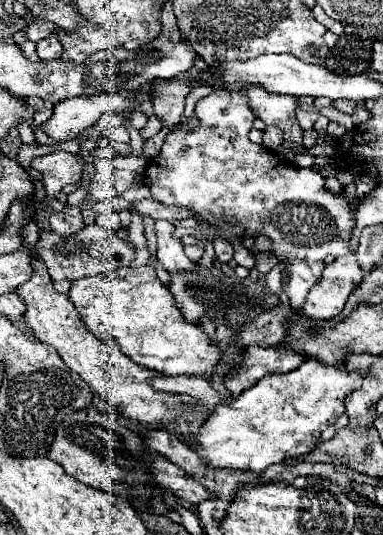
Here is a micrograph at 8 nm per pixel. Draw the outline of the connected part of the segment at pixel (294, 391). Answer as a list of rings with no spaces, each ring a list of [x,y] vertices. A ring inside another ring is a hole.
[[[308,357],[298,369],[282,375],[266,375],[254,387],[240,393],[240,397],[228,405],[218,405],[198,433],[198,445],[190,445],[192,451],[202,455],[210,467],[242,469],[264,473],[268,465],[282,463],[290,457],[306,455],[316,445],[320,433],[332,425],[344,413],[344,397],[362,385],[364,375],[346,371],[346,367],[322,365],[318,359]]]

